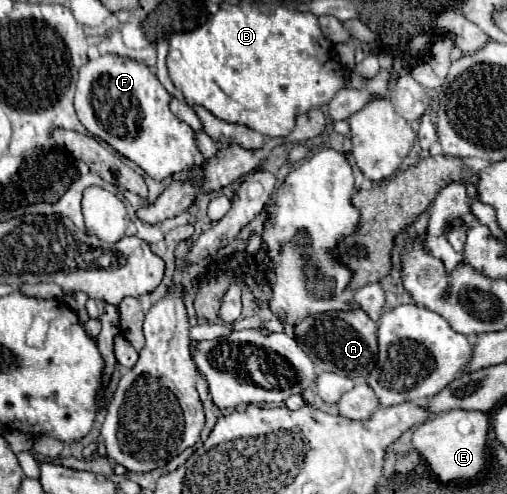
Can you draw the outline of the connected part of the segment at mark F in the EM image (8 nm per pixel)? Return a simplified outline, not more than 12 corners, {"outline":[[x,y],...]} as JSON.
{"outline":[[100,55],[74,107],[156,181],[196,167],[194,131],[144,63]]}

